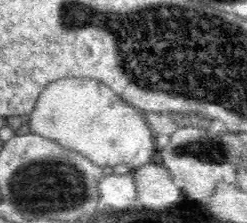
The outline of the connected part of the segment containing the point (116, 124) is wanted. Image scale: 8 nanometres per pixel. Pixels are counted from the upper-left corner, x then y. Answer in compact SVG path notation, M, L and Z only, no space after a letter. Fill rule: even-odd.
M69 77L51 82L39 93L34 109L23 121L27 122L31 133L57 141L65 148L80 152L85 158L103 168L127 164L133 170L139 169L151 162L151 156L158 149L154 140L155 134L149 128L144 113L133 105L129 106L126 101L123 102L122 97L97 79Z

